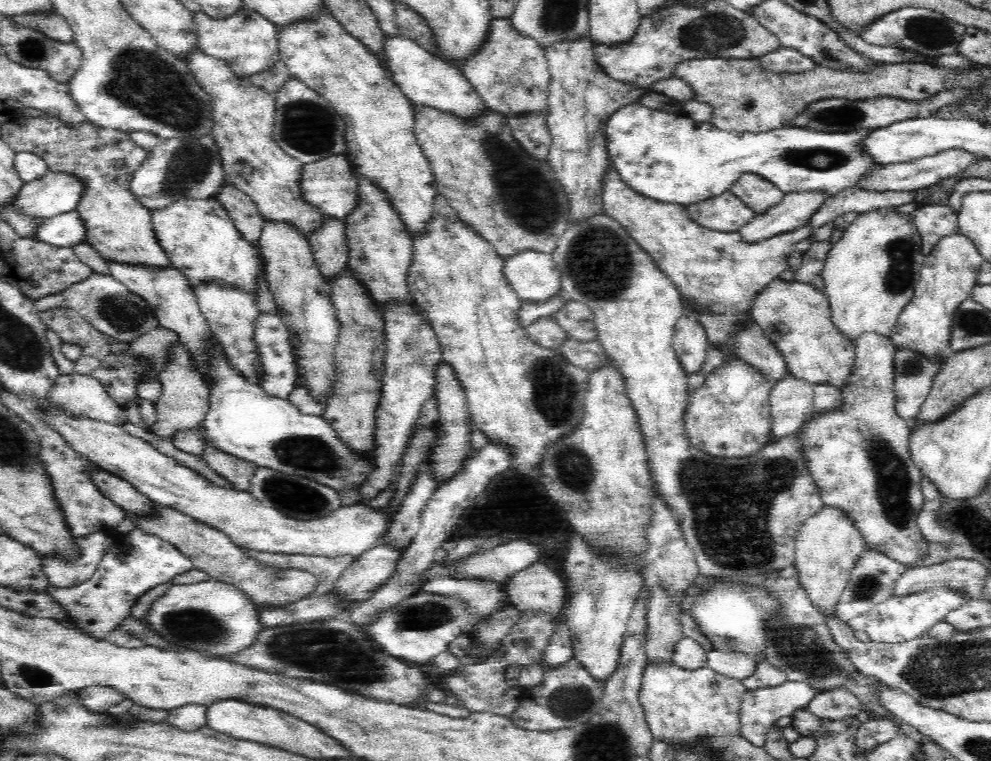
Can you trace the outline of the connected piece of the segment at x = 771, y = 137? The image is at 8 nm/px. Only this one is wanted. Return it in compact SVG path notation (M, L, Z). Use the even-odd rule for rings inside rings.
M636 102L611 113L605 135L612 171L626 188L654 203L686 208L732 193L747 175L758 176L786 194L804 190L837 194L874 166L858 151L860 137L868 131L826 134L780 126L766 132L738 132Z

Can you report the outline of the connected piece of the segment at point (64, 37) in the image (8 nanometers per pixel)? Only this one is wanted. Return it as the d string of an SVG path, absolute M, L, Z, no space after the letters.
M57 14L50 16L50 18L47 18L47 16L14 16L9 17L9 22L11 22L11 26L37 32L54 42L68 44L72 41L70 27Z

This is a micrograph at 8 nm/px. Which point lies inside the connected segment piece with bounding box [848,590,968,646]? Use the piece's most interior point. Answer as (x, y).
(903, 619)

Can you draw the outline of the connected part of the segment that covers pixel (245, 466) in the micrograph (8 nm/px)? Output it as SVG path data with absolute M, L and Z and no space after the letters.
M202 420L202 423L196 424L196 427L193 428L199 442L201 442L201 457L208 463L210 468L232 482L233 487L247 490L256 465L212 444L208 433L206 433L207 429L204 422L205 420Z

